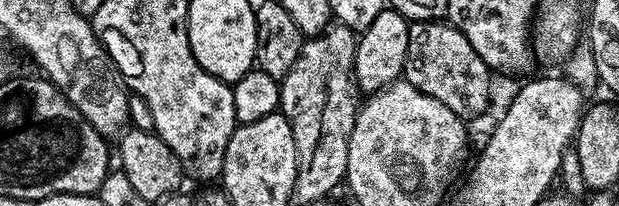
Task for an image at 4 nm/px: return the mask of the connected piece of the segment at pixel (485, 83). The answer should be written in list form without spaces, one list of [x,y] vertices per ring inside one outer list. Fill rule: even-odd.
[[[414,21],[409,24],[403,80],[430,95],[430,99],[438,99],[438,103],[450,107],[454,115],[471,119],[487,111],[491,76],[493,74],[488,65],[482,63],[478,51],[470,47],[470,39],[447,21]]]

